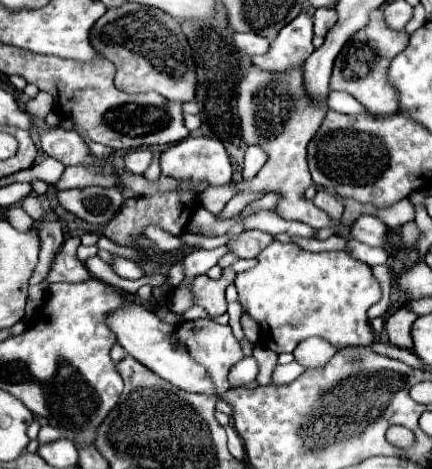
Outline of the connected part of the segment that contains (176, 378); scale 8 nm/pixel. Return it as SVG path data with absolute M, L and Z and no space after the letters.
M128 304L126 308L120 308L112 314L108 314L108 326L110 330L116 334L118 344L132 356L136 358L140 364L144 364L146 368L150 368L152 372L156 372L158 376L162 376L164 380L168 380L170 384L192 392L192 394L206 394L206 396L218 396L212 378L208 376L206 368L202 368L202 364L198 364L186 350L184 344L180 344L180 340L174 334L174 326L162 322L152 310L148 310L142 304Z

